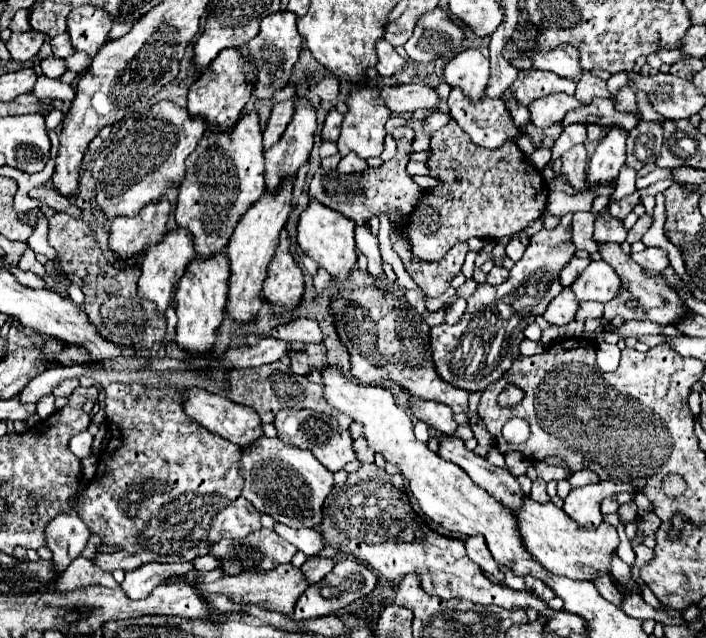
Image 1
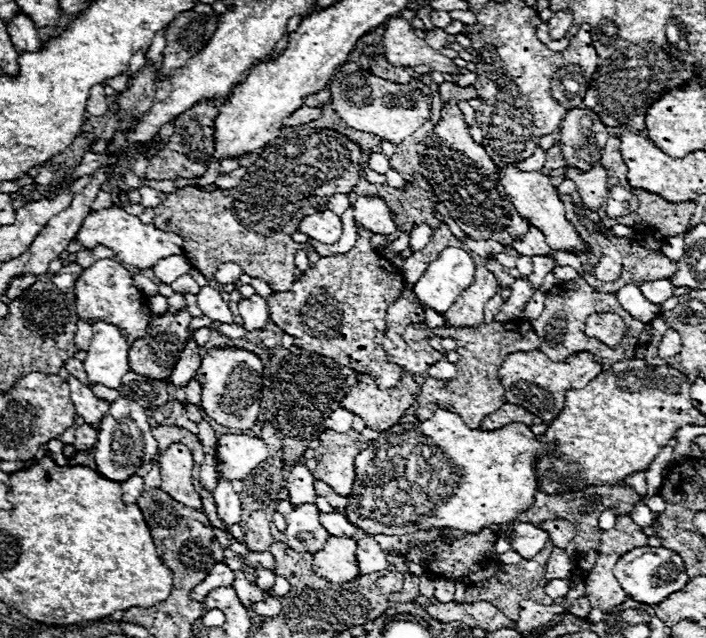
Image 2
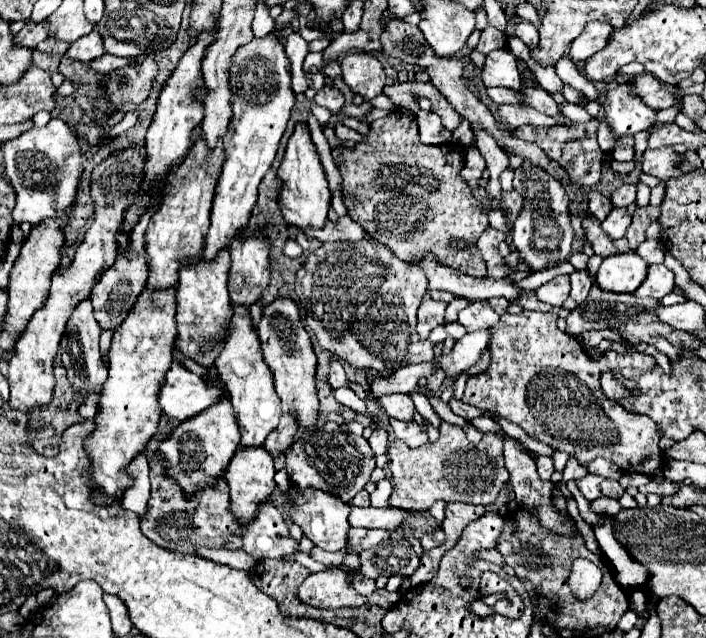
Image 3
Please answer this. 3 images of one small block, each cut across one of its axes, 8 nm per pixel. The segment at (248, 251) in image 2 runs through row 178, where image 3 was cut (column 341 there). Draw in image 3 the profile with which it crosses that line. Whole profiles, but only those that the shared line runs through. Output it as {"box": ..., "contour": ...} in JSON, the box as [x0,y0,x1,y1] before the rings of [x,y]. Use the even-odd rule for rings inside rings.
{"box":[294,234,434,370],"contour":[[[366,234],[358,242],[322,244],[310,252],[308,260],[300,266],[294,286],[298,300],[306,310],[306,324],[316,334],[318,344],[354,368],[398,370],[400,366],[434,358],[434,344],[422,342],[416,334],[416,310],[428,292],[428,280],[422,270],[398,260],[376,238]]]}

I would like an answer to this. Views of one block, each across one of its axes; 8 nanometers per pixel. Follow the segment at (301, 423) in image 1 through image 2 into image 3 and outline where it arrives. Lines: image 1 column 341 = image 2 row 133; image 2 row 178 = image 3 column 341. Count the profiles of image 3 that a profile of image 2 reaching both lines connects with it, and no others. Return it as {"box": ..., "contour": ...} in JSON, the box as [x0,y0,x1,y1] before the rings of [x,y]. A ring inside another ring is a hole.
{"box":[286,422,374,502],"contour":[[[324,422],[322,426],[314,426],[314,430],[302,430],[298,442],[294,442],[294,450],[286,454],[286,470],[298,490],[324,490],[342,498],[342,502],[350,502],[366,488],[374,466],[374,452],[370,450],[368,440],[350,434],[348,424],[340,426],[336,422]]]}

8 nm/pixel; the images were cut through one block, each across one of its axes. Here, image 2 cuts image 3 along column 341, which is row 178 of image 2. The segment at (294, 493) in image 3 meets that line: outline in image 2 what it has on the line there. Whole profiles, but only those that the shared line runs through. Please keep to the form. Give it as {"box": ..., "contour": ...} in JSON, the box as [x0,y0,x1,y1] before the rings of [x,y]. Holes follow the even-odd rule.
{"box":[498,164,590,254],"contour":[[[504,164],[502,168],[498,168],[498,176],[500,176],[500,182],[502,182],[506,194],[512,198],[518,214],[544,234],[546,244],[552,250],[562,250],[562,252],[568,252],[568,254],[572,254],[576,250],[582,250],[582,252],[590,250],[584,244],[584,240],[580,238],[580,234],[574,230],[574,226],[566,220],[564,204],[558,198],[558,192],[552,186],[550,176],[544,176],[540,170],[536,170],[536,172],[522,172],[516,164]]]}

